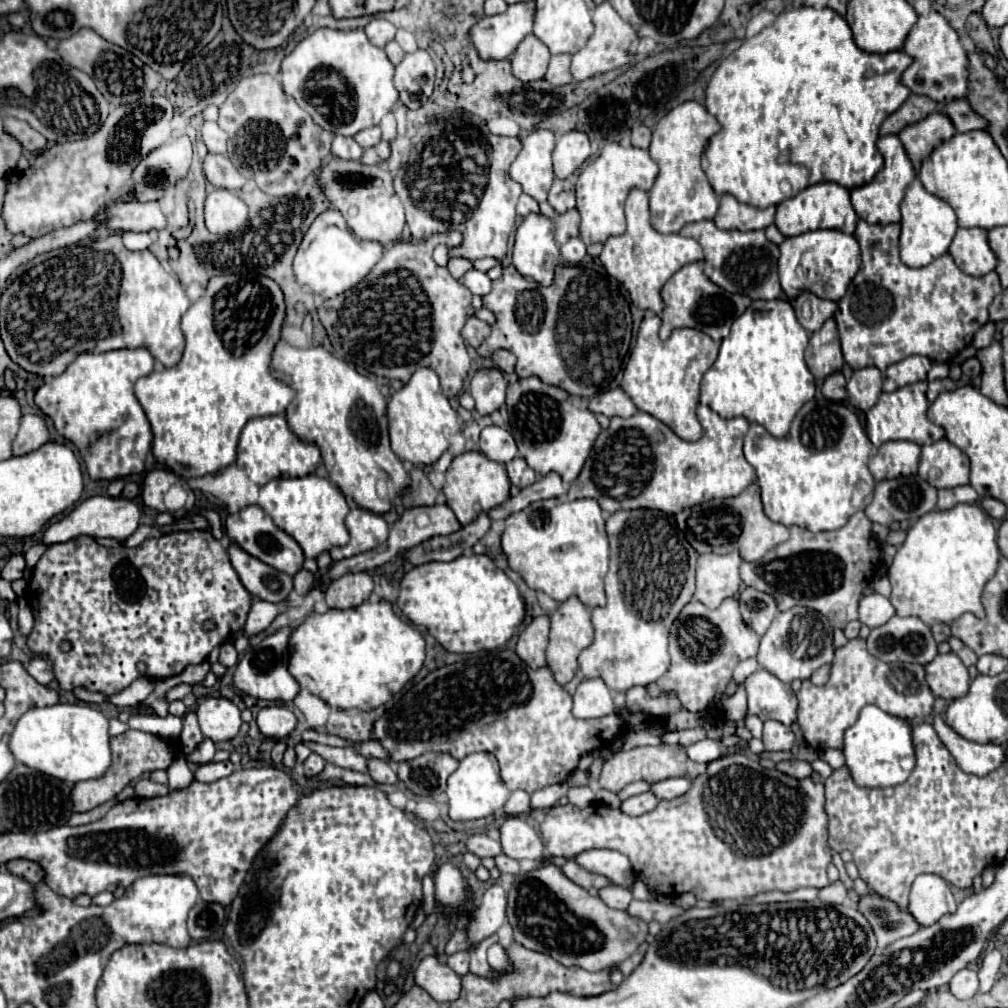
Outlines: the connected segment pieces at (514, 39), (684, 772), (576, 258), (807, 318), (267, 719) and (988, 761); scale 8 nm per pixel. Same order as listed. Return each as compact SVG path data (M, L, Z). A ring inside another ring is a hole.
M535 1L515 3L501 15L483 17L469 29L469 41L485 61L503 61L533 31Z
M659 745L659 747L637 747L631 751L619 751L615 753L609 761L605 761L599 777L599 785L607 791L619 793L625 785L635 783L635 781L649 781L657 783L669 777L689 777L695 779L701 773L705 773L707 765L705 763L695 763L687 757L685 747L681 745Z
M573 237L565 245L561 245L561 255L565 263L577 265L585 257L585 243L579 237Z
M805 291L805 293L801 293L799 297L793 299L793 309L795 309L795 315L797 315L799 323L809 333L813 333L813 331L819 331L819 327L829 317L833 317L833 313L837 309L837 303L827 301L827 299L819 299L817 295Z
M273 705L259 711L257 725L265 737L285 739L295 729L297 717L285 705Z
M941 715L933 717L933 727L935 727L939 739L945 743L945 747L953 755L953 759L957 761L959 769L963 769L967 773L987 775L987 773L995 771L995 767L999 767L999 763L1003 763L1003 759L1005 759L1005 751L999 745L995 745L995 743L981 745L981 743L961 737L945 723L945 719Z

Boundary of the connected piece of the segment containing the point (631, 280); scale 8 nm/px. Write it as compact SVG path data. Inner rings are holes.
M633 189L625 201L625 217L627 231L623 235L609 237L603 243L603 251L599 255L607 273L619 279L631 295L631 301L639 309L651 309L657 315L663 311L665 303L661 299L661 289L669 281L673 273L677 273L683 265L695 263L703 259L703 249L695 239L683 235L663 235L655 231L649 223L649 195L643 189Z

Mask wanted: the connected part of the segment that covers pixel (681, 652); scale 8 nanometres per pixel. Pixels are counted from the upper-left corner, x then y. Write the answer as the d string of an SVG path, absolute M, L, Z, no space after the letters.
M697 599L689 601L675 619L669 635L671 665L665 675L649 685L651 695L659 691L675 691L679 701L689 711L705 711L713 705L717 693L725 691L733 677L733 669L739 661L755 657L759 647L759 635L743 623L739 615L737 599L725 599L717 609L709 609Z

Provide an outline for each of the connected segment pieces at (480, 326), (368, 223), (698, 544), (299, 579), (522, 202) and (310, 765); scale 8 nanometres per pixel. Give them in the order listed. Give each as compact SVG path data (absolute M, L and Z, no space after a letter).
M473 315L473 317L467 319L467 323L465 323L461 335L463 335L465 341L469 341L471 347L477 349L477 347L483 343L483 339L489 335L489 329L491 329L491 327L489 327L487 323L479 321L479 319Z
M331 155L319 169L317 185L323 187L327 201L341 211L347 225L359 239L375 239L387 245L401 237L405 227L405 211L403 203L395 195L393 177L385 165L365 165L361 161L339 159Z
M757 483L749 485L737 497L713 499L703 505L683 509L675 515L675 521L679 523L679 529L685 533L687 541L691 543L691 547L695 547L695 551L709 551L709 545L713 553L729 553L737 549L743 561L757 561L771 547L777 547L789 539L789 527L775 523L765 515L761 505L761 489Z
M301 569L301 571L293 577L293 589L295 589L299 595L307 595L307 593L311 591L313 581L315 581L315 575L309 573L309 571L305 571L305 569Z
M521 195L519 197L519 205L517 205L517 213L519 215L529 215L529 213L539 213L539 203L533 199L533 197L529 197L529 195Z
M311 753L303 765L305 765L305 777L319 775L323 771L323 767L325 767L323 759L319 759L319 755L315 755L315 753Z

